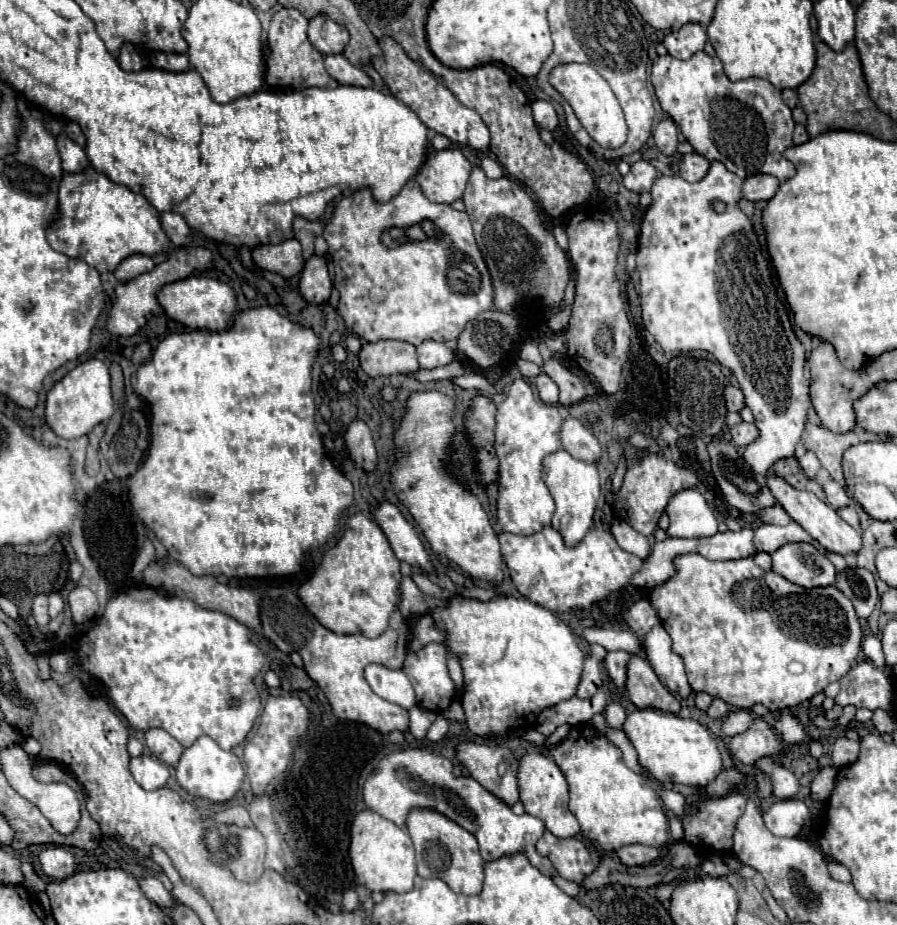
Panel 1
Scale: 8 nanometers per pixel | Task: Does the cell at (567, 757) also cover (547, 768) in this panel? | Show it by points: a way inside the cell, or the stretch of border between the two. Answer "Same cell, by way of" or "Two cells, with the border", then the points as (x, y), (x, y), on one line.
Two cells, with the border (546, 753), (553, 758), (553, 761), (557, 763), (566, 777), (570, 793), (568, 808), (579, 822), (579, 836)

